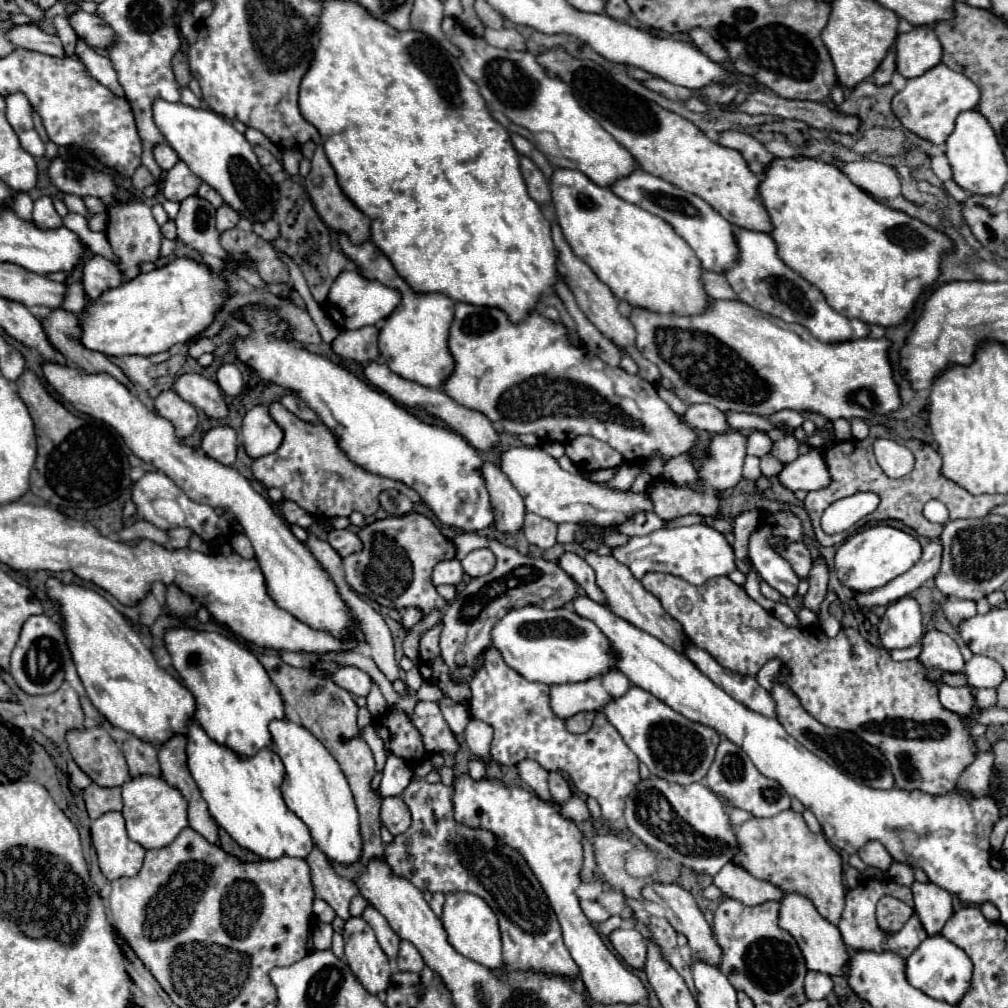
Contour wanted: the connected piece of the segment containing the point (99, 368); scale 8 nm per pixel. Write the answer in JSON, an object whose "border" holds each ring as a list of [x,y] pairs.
{"border":[[[54,309],[52,315],[42,321],[48,339],[52,341],[52,345],[70,361],[74,363],[78,369],[86,369],[86,373],[108,373],[114,379],[118,379],[122,385],[126,385],[128,389],[132,389],[134,385],[126,379],[126,375],[122,373],[120,367],[116,367],[104,353],[98,351],[90,351],[80,343],[82,337],[82,329],[80,323],[76,319],[74,313],[68,313],[64,309]]]}

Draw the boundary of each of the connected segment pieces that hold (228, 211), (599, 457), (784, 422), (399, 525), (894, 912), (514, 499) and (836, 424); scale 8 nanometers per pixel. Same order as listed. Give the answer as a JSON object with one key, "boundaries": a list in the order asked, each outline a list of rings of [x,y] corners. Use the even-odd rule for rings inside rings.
{"boundaries":[[[[224,203],[224,205],[218,209],[218,213],[216,213],[216,227],[218,227],[218,231],[232,229],[232,227],[236,227],[238,219],[240,219],[238,211],[234,211],[230,205]]],[[[590,435],[576,437],[566,445],[566,455],[570,461],[586,473],[598,471],[598,469],[608,469],[608,467],[620,467],[624,463],[624,457],[614,451],[608,443],[602,443]]],[[[784,409],[784,411],[778,411],[774,415],[768,417],[768,423],[772,423],[774,427],[800,427],[802,425],[802,415],[798,411],[790,411],[790,409]]],[[[406,513],[400,517],[386,517],[380,521],[374,521],[370,525],[366,525],[364,529],[360,529],[356,533],[360,537],[360,541],[364,543],[360,553],[348,555],[344,557],[344,571],[346,571],[346,583],[360,595],[368,595],[370,599],[374,599],[376,603],[384,605],[384,607],[392,607],[392,609],[406,609],[406,607],[420,607],[426,615],[432,609],[444,609],[446,601],[444,597],[438,595],[434,583],[432,583],[432,567],[438,561],[444,559],[454,559],[456,557],[456,547],[450,539],[446,539],[440,529],[424,515],[420,513]],[[356,579],[364,583],[366,589],[356,589]]],[[[882,897],[876,907],[876,921],[884,933],[892,935],[904,927],[904,923],[910,919],[912,913],[914,909],[908,907],[906,903],[894,897]]],[[[484,463],[482,473],[486,479],[486,487],[490,493],[492,509],[494,509],[494,525],[502,533],[516,535],[524,523],[524,499],[508,481],[508,477],[500,471],[498,465]]],[[[834,419],[834,421],[832,421],[832,429],[834,429],[836,441],[852,439],[852,433],[850,433],[850,421],[848,421],[848,419]]]]}

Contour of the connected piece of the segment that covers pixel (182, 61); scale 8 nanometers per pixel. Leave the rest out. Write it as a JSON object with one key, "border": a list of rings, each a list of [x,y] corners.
{"border":[[[178,51],[174,57],[172,57],[172,69],[174,69],[174,75],[176,75],[176,83],[180,87],[188,87],[188,81],[190,81],[190,67],[188,67],[188,57]]]}

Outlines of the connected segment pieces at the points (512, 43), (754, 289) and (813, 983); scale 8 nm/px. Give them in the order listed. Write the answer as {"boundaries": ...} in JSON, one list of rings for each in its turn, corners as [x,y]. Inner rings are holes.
{"boundaries":[[[[484,29],[484,39],[500,49],[526,51],[526,41],[516,29]]],[[[738,229],[736,231],[736,241],[740,247],[740,263],[726,271],[726,279],[732,285],[732,289],[738,293],[740,301],[768,313],[774,317],[780,317],[788,323],[798,323],[806,327],[818,341],[822,343],[844,343],[844,341],[854,341],[866,337],[868,325],[858,321],[858,319],[848,319],[834,311],[824,295],[806,279],[802,279],[796,271],[792,271],[780,257],[778,257],[778,247],[774,239],[768,233],[756,233],[748,229]],[[756,295],[764,295],[764,307],[758,305]]],[[[808,971],[804,989],[806,989],[808,999],[826,999],[828,995],[832,995],[832,979],[824,973]]]]}

